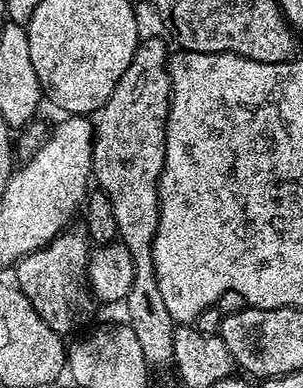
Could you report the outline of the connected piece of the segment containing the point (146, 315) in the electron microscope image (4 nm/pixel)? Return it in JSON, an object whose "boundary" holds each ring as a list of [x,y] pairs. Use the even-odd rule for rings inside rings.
{"boundary":[[[142,38],[137,45],[137,52],[127,65],[123,77],[119,77],[119,85],[115,85],[115,93],[107,97],[107,101],[92,116],[93,124],[93,179],[96,186],[105,195],[108,214],[111,223],[117,226],[116,238],[125,244],[131,253],[135,265],[135,277],[127,297],[123,301],[123,308],[129,316],[127,322],[131,329],[135,329],[135,338],[143,349],[143,357],[149,362],[150,368],[170,366],[175,353],[175,333],[171,313],[167,313],[167,305],[163,302],[163,292],[159,290],[159,281],[155,273],[153,260],[153,242],[157,236],[157,226],[161,216],[159,205],[159,181],[163,173],[165,160],[165,118],[169,116],[169,94],[171,81],[169,80],[170,48],[165,48],[166,40]]]}

